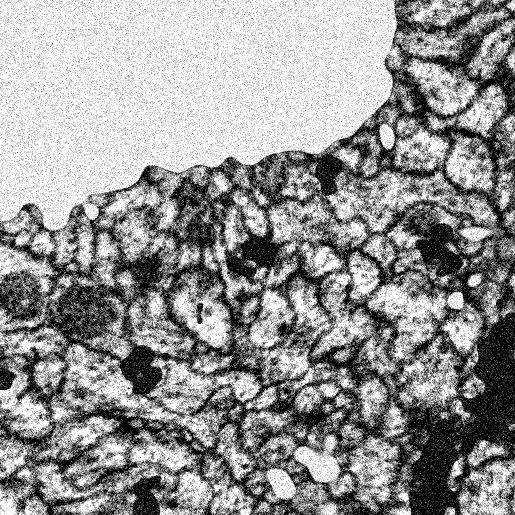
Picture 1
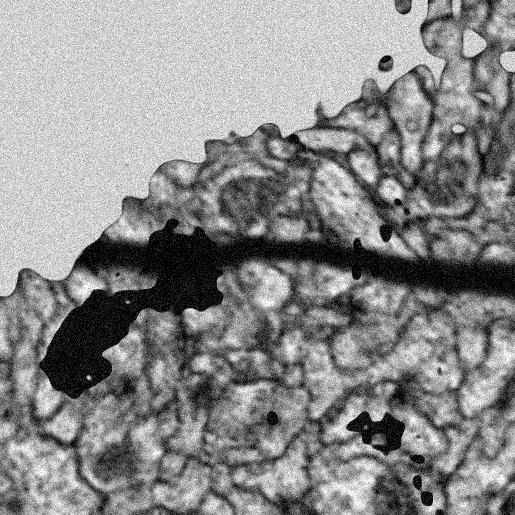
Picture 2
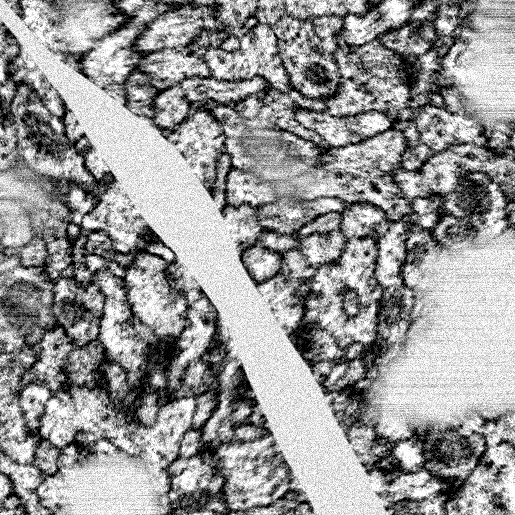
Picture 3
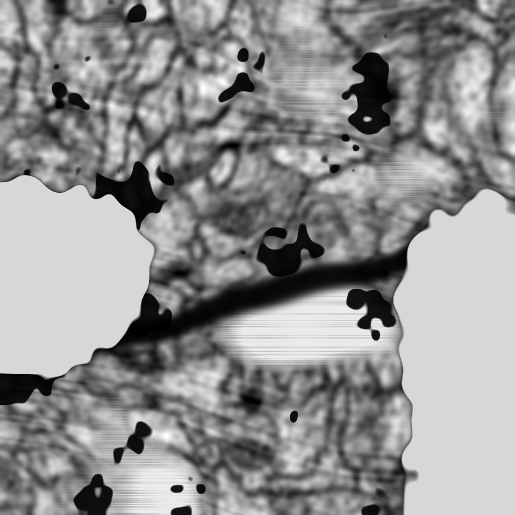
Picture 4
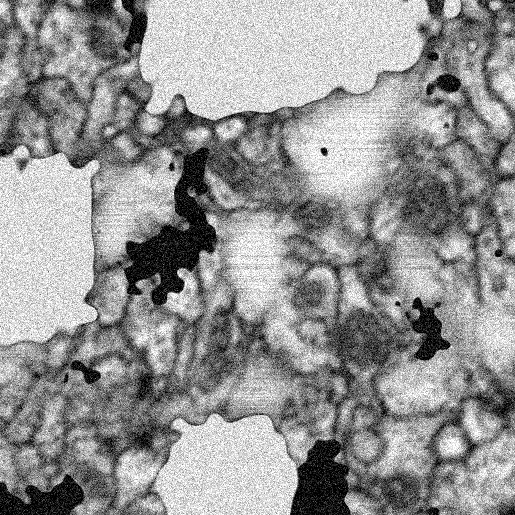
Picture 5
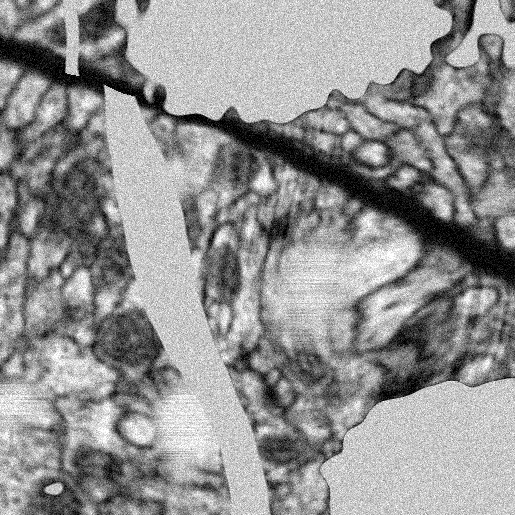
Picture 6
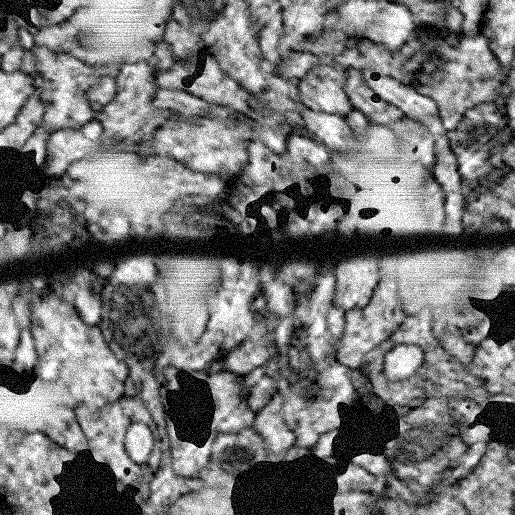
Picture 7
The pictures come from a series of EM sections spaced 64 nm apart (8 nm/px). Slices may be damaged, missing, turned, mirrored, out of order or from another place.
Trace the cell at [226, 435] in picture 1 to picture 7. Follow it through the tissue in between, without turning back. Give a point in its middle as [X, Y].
[236, 461]

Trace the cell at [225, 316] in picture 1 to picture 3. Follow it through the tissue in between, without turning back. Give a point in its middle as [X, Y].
[152, 299]

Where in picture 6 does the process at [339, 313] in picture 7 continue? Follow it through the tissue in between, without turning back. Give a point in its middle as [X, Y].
[343, 323]

